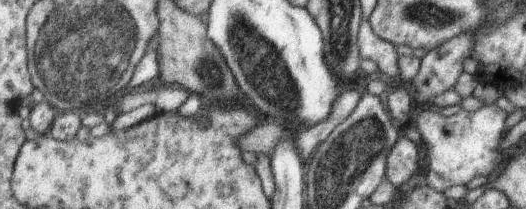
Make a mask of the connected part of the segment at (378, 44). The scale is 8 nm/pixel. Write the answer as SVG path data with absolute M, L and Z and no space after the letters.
M359 21L359 31L357 31L357 51L361 59L371 59L377 65L377 69L384 79L399 77L397 69L397 59L395 45L376 37L368 21Z

